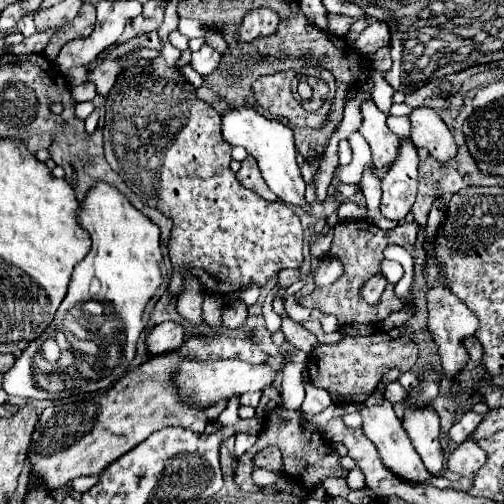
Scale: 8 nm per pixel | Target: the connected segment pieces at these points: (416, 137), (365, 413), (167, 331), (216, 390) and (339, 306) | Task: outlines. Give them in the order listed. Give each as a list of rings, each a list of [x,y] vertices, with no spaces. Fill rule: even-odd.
[[[416,108],[410,112],[410,138],[416,148],[426,148],[436,160],[448,162],[456,156],[456,144],[442,122],[442,118],[430,108]]]
[[[376,388],[372,392],[372,396],[366,402],[360,404],[360,416],[364,420],[364,434],[374,442],[382,464],[386,468],[390,468],[390,472],[394,472],[394,474],[398,474],[398,478],[414,482],[414,484],[432,482],[436,488],[450,488],[448,482],[442,482],[442,480],[434,478],[430,472],[426,472],[426,466],[422,464],[422,458],[418,456],[418,452],[414,452],[414,446],[410,444],[410,438],[406,436],[400,420],[396,418],[392,404],[388,400],[384,400],[380,388]]]
[[[162,322],[152,328],[146,338],[148,350],[152,354],[162,354],[180,348],[184,342],[184,328],[178,322]]]
[[[218,360],[218,362],[182,362],[178,368],[178,374],[174,376],[180,394],[184,400],[196,406],[208,406],[218,402],[220,398],[228,398],[232,394],[244,394],[248,390],[264,390],[266,386],[274,384],[280,368],[270,364],[252,366],[248,362],[240,360]]]
[[[366,218],[354,220],[354,222],[338,222],[336,228],[334,228],[334,242],[332,242],[330,252],[342,260],[344,274],[334,284],[326,286],[326,288],[316,288],[308,296],[304,296],[300,300],[300,304],[306,308],[320,310],[322,314],[334,314],[338,318],[338,324],[342,324],[342,326],[348,326],[348,324],[354,324],[354,322],[358,322],[358,324],[382,322],[392,312],[402,310],[408,302],[412,302],[412,298],[414,298],[412,290],[410,290],[410,298],[398,298],[396,292],[394,292],[394,284],[388,284],[388,288],[382,294],[382,300],[376,306],[372,306],[372,304],[366,304],[360,296],[362,284],[366,284],[366,280],[370,276],[382,274],[380,264],[384,260],[384,248],[386,246],[398,244],[402,248],[408,248],[410,254],[416,256],[416,238],[418,238],[418,224],[416,222],[404,222],[404,224],[396,226],[394,230],[388,230],[388,232],[380,230],[374,222],[370,222]]]

